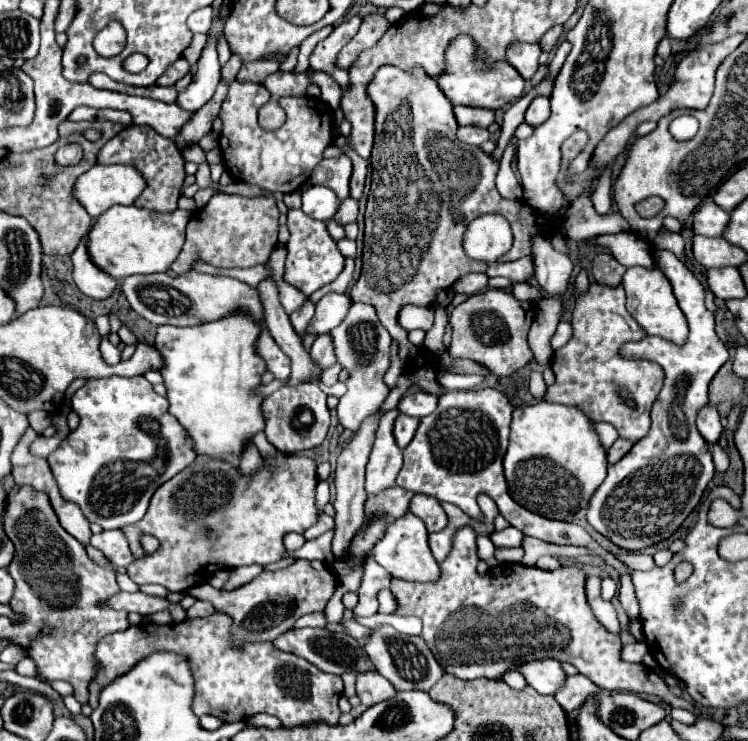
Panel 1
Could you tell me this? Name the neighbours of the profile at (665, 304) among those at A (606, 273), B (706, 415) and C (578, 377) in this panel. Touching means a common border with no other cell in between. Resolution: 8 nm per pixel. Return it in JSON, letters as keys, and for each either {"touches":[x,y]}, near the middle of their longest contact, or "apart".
{"A":{"touches":[622,276]},"B":"apart","C":{"touches":[630,313]}}

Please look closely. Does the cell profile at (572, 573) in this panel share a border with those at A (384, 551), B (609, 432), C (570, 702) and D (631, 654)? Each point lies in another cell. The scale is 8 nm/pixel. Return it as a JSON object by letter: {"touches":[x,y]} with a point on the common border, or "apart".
{"A":{"touches":[419,581]},"B":"apart","C":{"touches":[590,680]},"D":{"touches":[626,660]}}

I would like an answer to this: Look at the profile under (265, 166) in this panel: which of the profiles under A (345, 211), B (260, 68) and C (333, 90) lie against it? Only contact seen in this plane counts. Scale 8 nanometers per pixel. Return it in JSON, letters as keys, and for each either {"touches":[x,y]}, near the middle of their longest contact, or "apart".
{"A":"apart","B":{"touches":[249,80]},"C":{"touches":[326,104]}}

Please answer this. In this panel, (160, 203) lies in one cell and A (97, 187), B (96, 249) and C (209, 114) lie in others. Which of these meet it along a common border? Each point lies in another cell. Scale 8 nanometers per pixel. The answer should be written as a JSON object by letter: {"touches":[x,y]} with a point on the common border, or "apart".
{"A":{"touches":[134,169]},"B":{"touches":[154,211]},"C":{"touches":[177,146]}}

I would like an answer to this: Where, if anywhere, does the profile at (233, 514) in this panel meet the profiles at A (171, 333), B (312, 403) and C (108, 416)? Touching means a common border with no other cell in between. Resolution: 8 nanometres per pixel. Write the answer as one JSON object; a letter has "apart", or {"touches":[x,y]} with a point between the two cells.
{"A":{"touches":[220,457]},"B":{"touches":[287,453]},"C":{"touches":[156,490]}}

